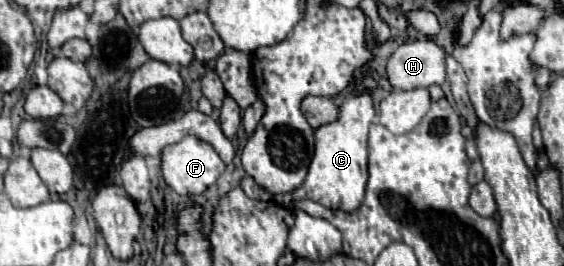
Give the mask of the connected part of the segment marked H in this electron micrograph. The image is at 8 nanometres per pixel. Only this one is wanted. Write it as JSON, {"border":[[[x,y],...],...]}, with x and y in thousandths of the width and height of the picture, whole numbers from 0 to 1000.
{"border":[[[764,143],[729,150],[711,165],[686,233],[686,286],[700,338],[736,338],[736,331],[761,331],[768,316],[789,308],[789,195],[782,173],[775,173]]]}

